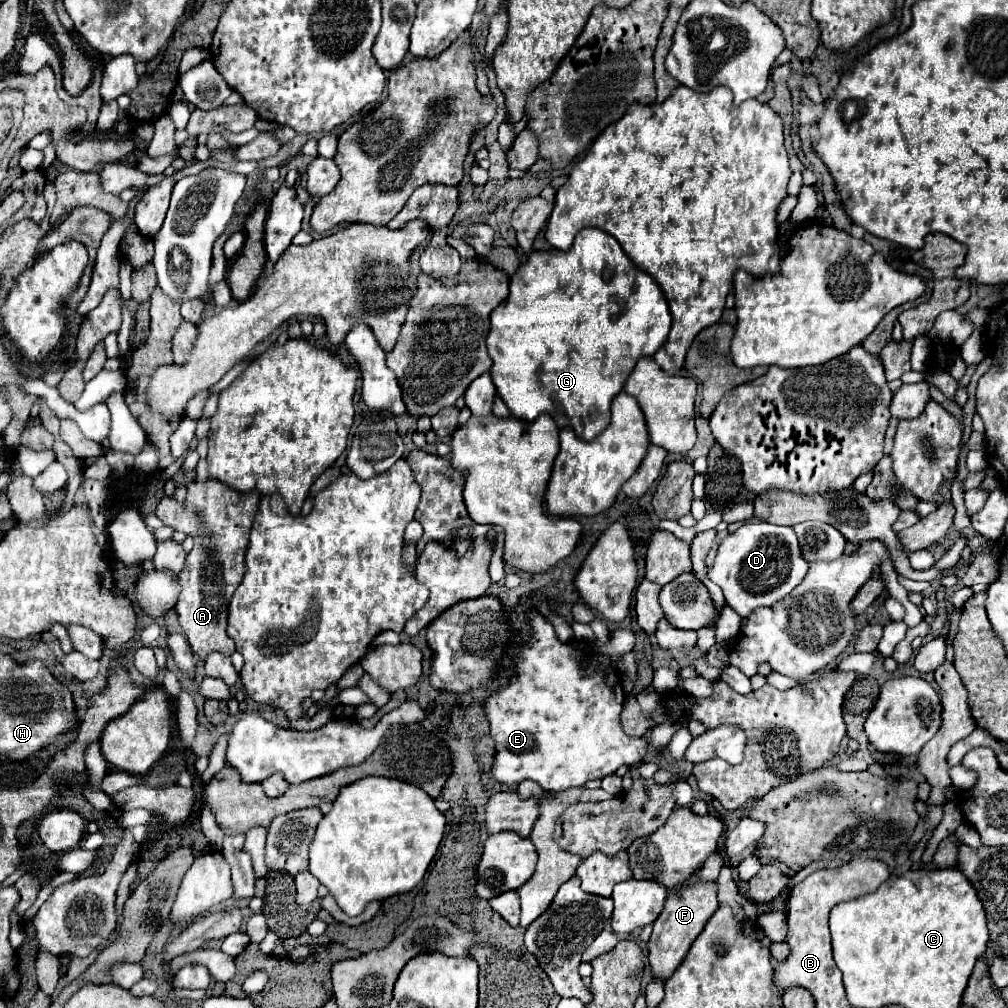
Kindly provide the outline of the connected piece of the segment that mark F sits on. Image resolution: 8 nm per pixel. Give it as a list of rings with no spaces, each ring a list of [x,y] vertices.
[[[694,880],[692,884],[682,884],[678,892],[672,892],[666,902],[662,914],[654,922],[654,932],[648,940],[648,960],[652,966],[654,976],[668,978],[686,958],[692,942],[698,938],[698,934],[704,930],[706,922],[712,918],[712,914],[718,908],[718,884],[714,880]]]

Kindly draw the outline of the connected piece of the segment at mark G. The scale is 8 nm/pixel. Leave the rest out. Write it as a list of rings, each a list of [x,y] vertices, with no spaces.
[[[584,228],[576,236],[572,248],[566,250],[566,252],[560,252],[560,250],[532,252],[528,256],[528,260],[520,266],[520,270],[510,278],[510,294],[508,294],[502,310],[494,310],[490,314],[490,320],[492,320],[492,326],[490,326],[490,332],[488,332],[488,338],[486,338],[488,354],[494,362],[492,368],[490,368],[490,376],[492,376],[492,382],[498,390],[498,396],[504,400],[510,414],[520,418],[520,420],[530,422],[536,416],[548,412],[556,420],[558,428],[572,428],[576,432],[576,436],[582,438],[582,440],[594,440],[608,426],[608,422],[610,422],[610,402],[622,390],[628,374],[636,366],[636,360],[640,356],[652,356],[658,350],[658,346],[664,344],[664,340],[670,332],[670,326],[672,326],[672,318],[670,318],[666,298],[664,298],[660,286],[656,284],[656,280],[650,278],[650,274],[642,272],[640,268],[636,268],[632,264],[632,260],[626,256],[626,252],[616,242],[616,238],[612,238],[610,234],[606,234],[604,230],[598,230],[598,228]]]

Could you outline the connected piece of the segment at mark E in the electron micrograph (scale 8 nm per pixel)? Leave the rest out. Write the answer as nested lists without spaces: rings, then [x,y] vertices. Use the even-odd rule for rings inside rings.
[[[530,614],[532,636],[518,652],[516,676],[494,690],[486,698],[486,714],[490,720],[490,734],[496,746],[490,776],[502,786],[514,786],[522,780],[534,780],[542,790],[558,792],[574,786],[584,786],[590,780],[614,774],[622,764],[640,764],[648,752],[646,738],[626,736],[620,728],[620,710],[624,704],[622,680],[616,672],[608,674],[582,674],[580,662],[588,654],[590,646],[580,642],[564,644],[556,638],[552,624],[540,616]]]

